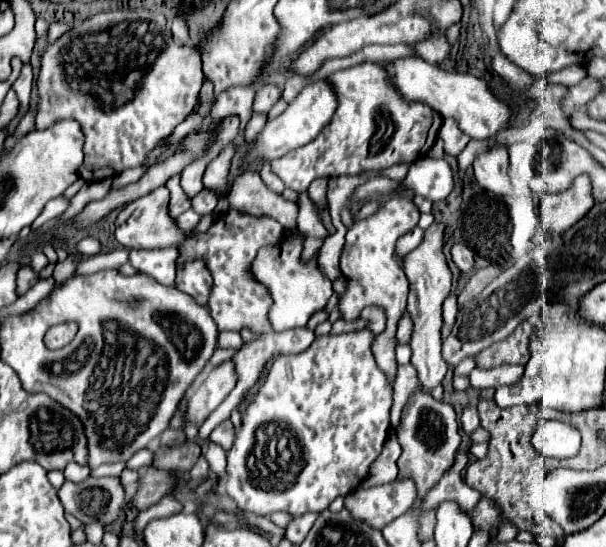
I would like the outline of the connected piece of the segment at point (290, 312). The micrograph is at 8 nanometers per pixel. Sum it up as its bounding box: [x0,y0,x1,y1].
[250,233,332,331]

